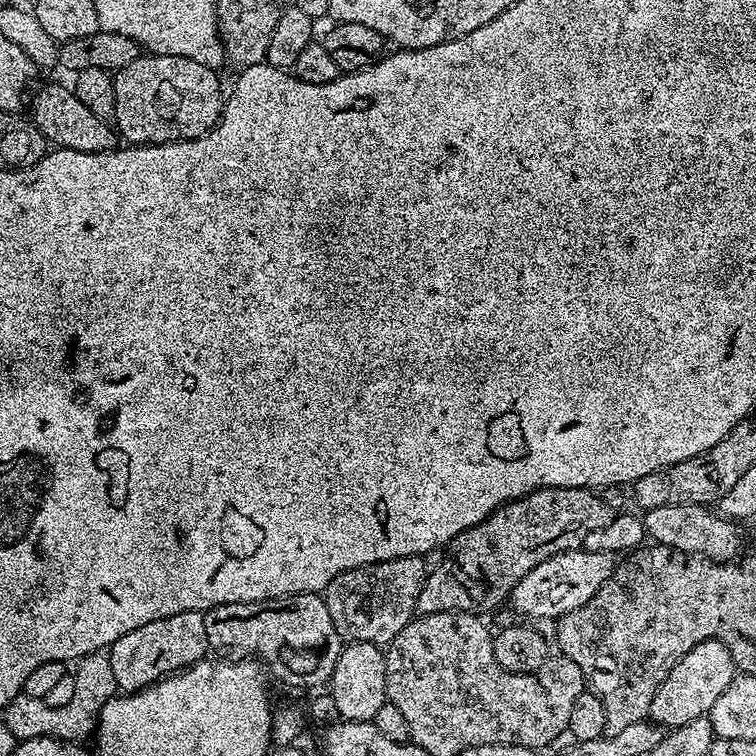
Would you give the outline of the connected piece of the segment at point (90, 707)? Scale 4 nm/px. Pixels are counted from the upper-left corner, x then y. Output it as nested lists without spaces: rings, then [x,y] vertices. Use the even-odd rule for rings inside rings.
[[[104,654],[83,657],[75,668],[74,698],[70,698],[66,706],[55,708],[38,698],[21,694],[2,709],[2,723],[10,729],[17,741],[37,740],[39,736],[49,736],[65,742],[84,742],[91,732],[93,735],[97,731],[100,711],[103,710],[105,702],[118,692],[114,682],[114,670],[110,670],[110,662]]]

